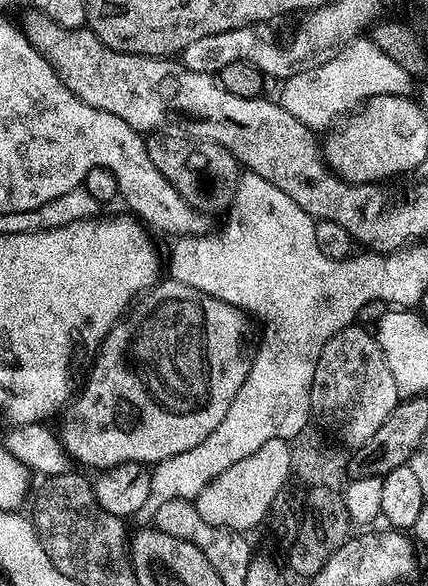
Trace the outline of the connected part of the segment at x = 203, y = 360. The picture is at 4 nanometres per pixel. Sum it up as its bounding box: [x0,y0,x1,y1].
[62,280,251,472]

